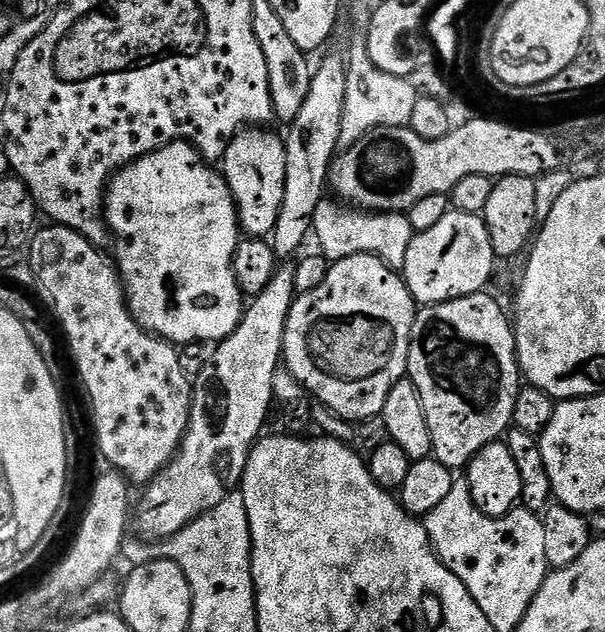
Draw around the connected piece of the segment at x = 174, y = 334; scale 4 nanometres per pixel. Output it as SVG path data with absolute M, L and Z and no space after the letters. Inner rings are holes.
M169 143L167 147L156 149L144 157L137 159L135 163L129 163L123 167L113 179L106 193L104 204L104 223L111 232L115 231L123 243L118 247L118 259L116 266L119 275L122 276L122 285L126 288L126 304L130 307L130 312L134 315L134 320L146 331L152 331L162 339L175 345L182 343L210 343L217 344L223 339L227 339L233 331L237 329L242 320L244 310L244 296L240 285L236 281L234 272L234 254L240 242L240 228L238 225L238 210L234 204L232 193L228 189L225 177L217 170L214 171L209 162L203 159L202 155L190 143Z

